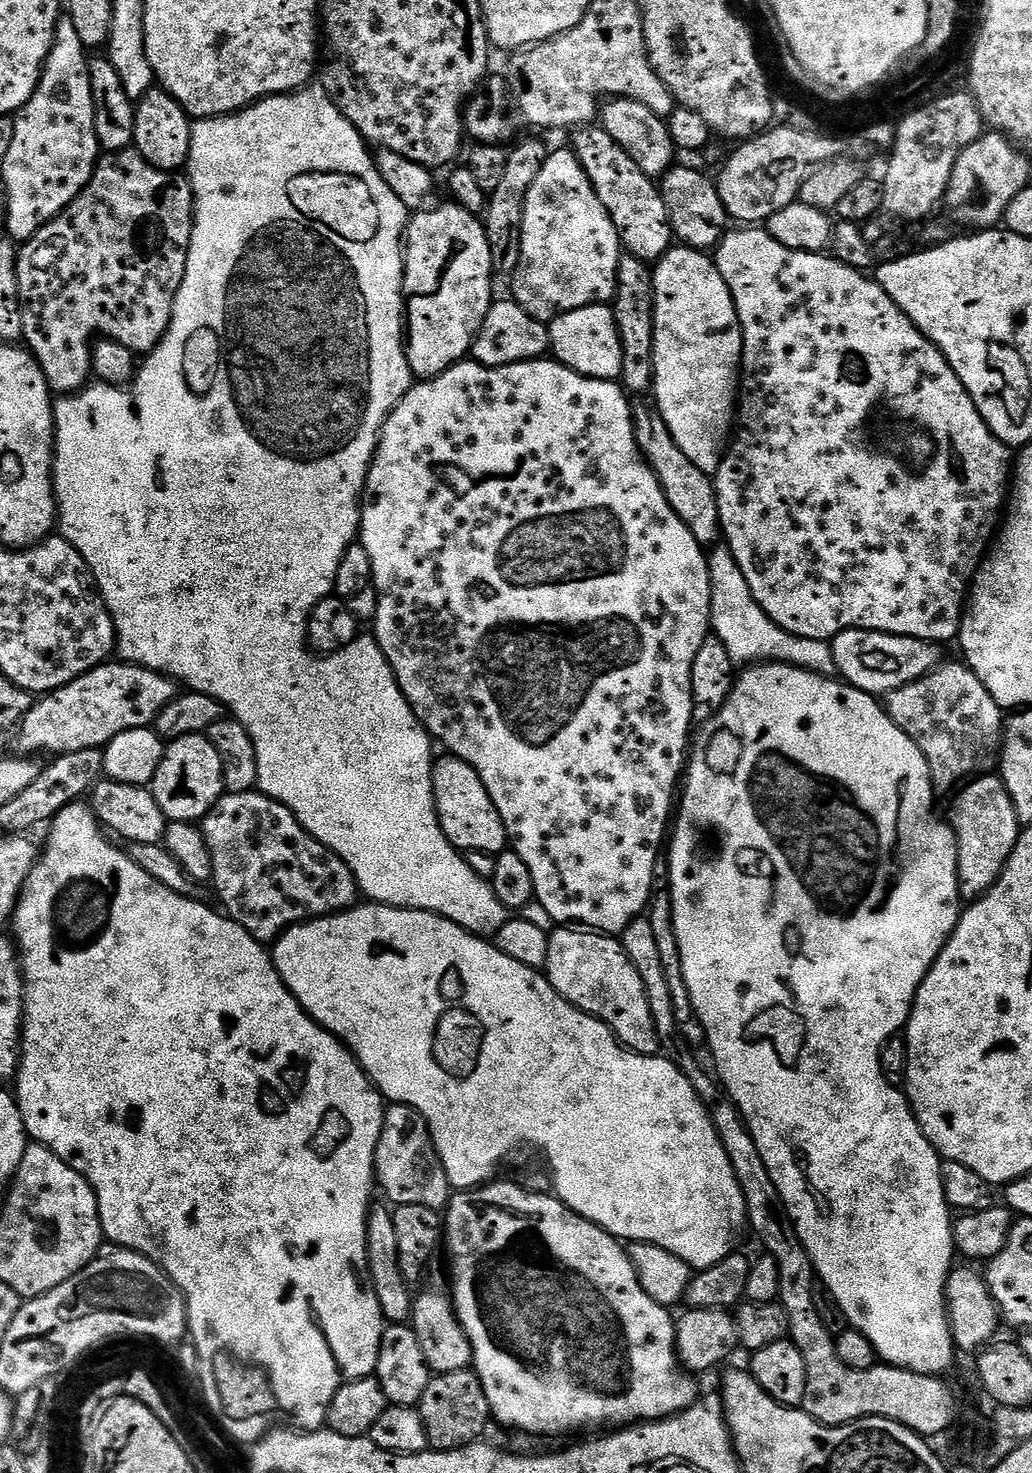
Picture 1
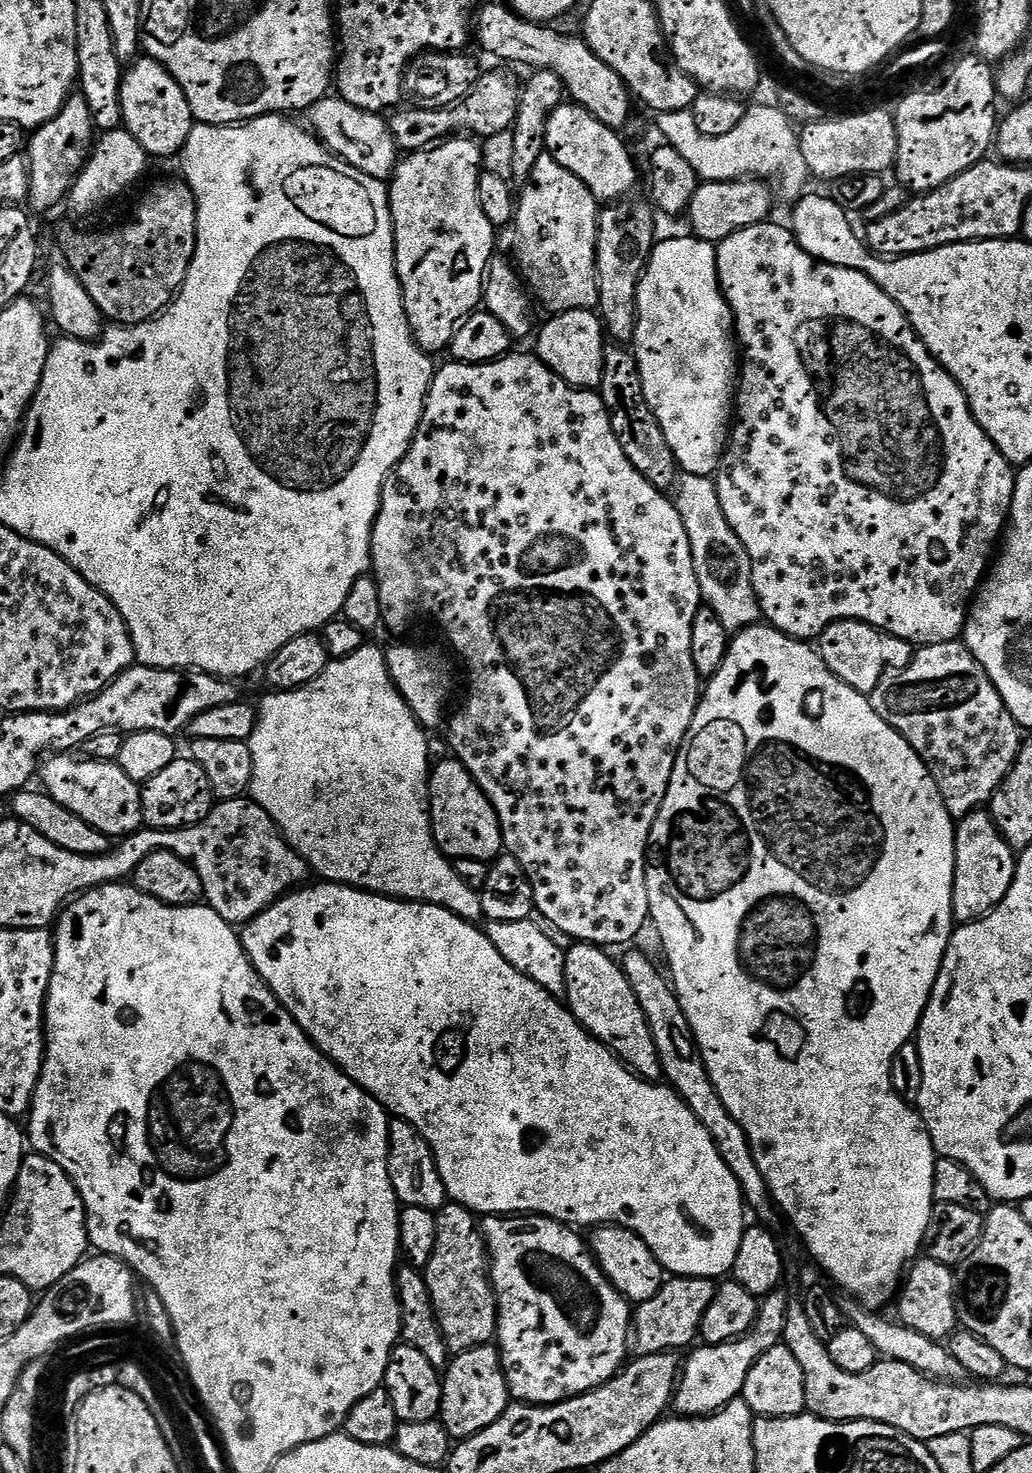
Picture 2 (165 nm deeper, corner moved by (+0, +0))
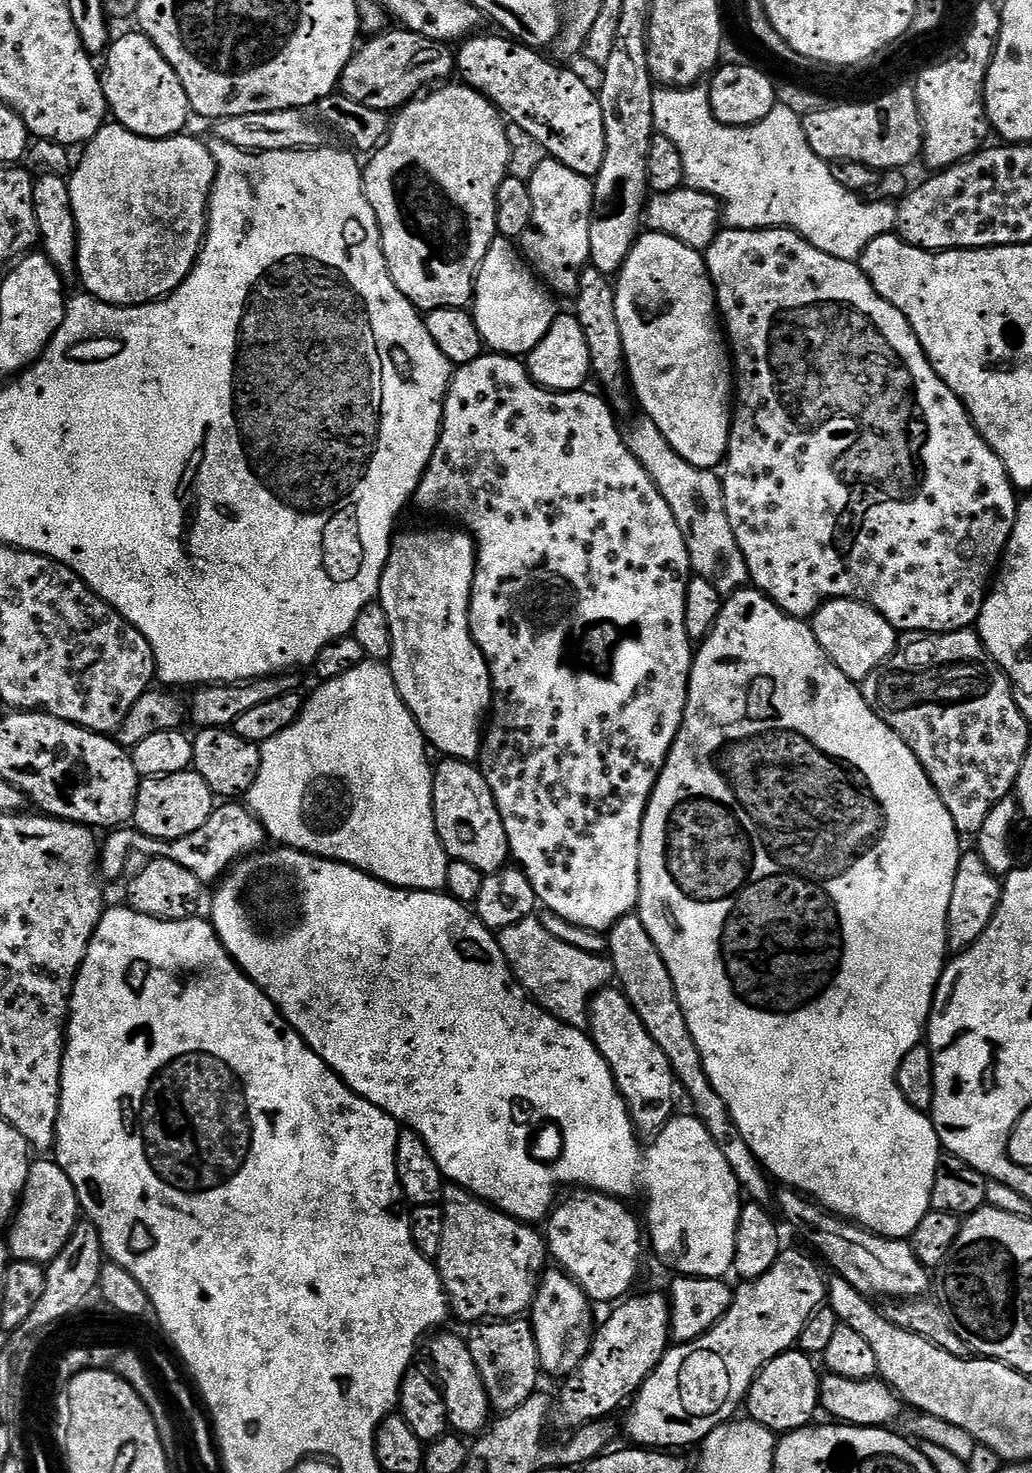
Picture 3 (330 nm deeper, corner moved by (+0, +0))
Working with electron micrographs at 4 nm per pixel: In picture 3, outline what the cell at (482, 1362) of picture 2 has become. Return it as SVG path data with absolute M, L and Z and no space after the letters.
M527 1319L486 1320L471 1325L467 1331L468 1349L474 1358L474 1366L478 1366L478 1374L482 1374L482 1386L486 1386L488 1401L497 1413L518 1410L522 1402L537 1395L536 1383L542 1377L542 1369L534 1330Z

